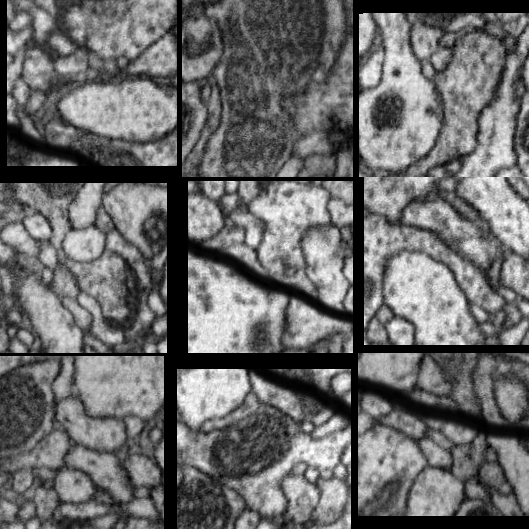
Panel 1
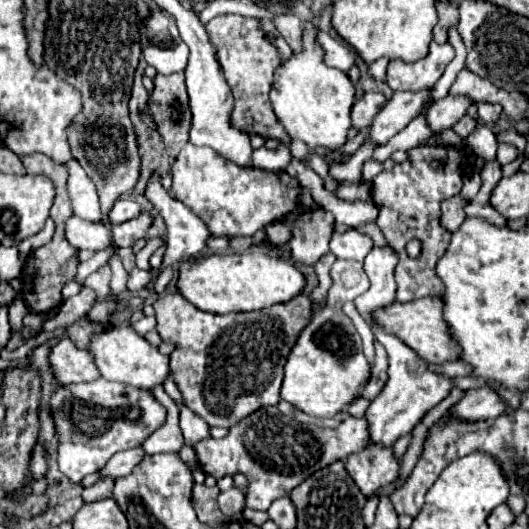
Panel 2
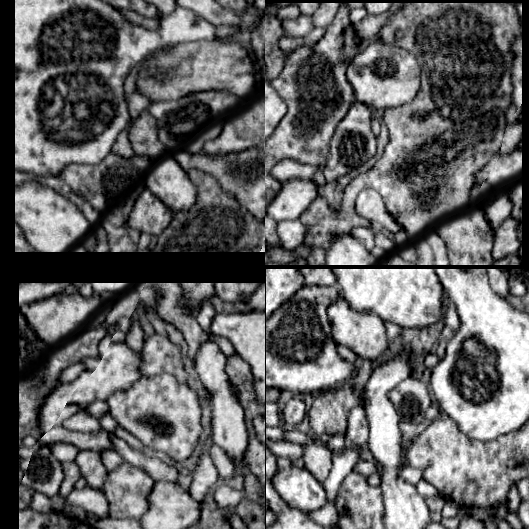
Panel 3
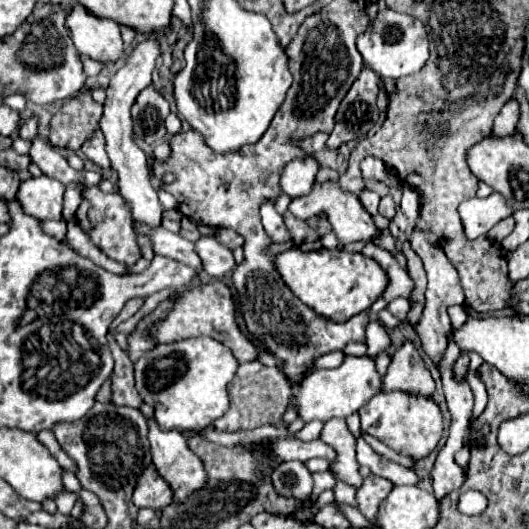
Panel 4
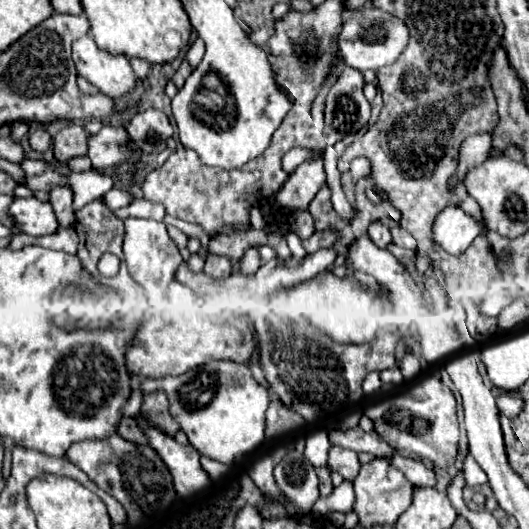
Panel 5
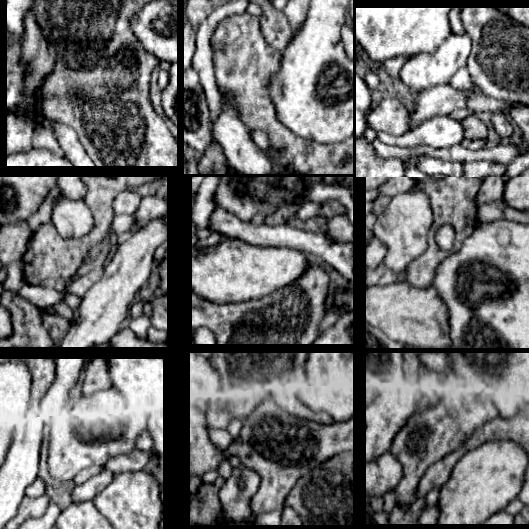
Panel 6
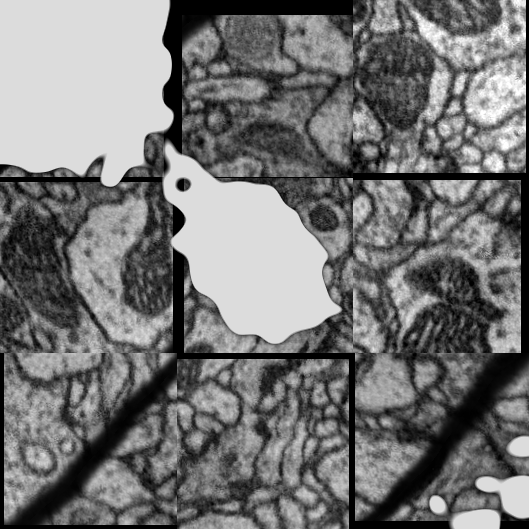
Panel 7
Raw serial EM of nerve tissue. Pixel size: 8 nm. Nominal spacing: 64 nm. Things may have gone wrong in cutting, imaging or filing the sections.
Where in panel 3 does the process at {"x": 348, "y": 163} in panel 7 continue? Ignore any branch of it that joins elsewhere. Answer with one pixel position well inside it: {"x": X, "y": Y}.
{"x": 164, "y": 177}

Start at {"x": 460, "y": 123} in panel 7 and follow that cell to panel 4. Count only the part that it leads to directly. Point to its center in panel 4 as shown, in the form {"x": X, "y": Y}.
{"x": 65, "y": 504}

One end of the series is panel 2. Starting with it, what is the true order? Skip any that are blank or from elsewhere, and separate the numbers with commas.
2, 1, 6, 5, 3, 4, 7

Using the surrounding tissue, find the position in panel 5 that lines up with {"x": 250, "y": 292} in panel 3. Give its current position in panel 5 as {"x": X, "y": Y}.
{"x": 504, "y": 301}

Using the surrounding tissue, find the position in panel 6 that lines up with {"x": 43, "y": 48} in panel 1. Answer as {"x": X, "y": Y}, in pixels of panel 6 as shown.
{"x": 332, "y": 208}

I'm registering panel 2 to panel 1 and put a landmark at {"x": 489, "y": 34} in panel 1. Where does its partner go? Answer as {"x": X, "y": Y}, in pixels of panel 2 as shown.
{"x": 219, "y": 15}

